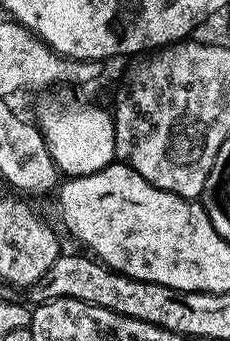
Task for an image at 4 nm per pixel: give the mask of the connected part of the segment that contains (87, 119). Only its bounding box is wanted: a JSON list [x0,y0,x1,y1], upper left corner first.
[36,92,116,178]

